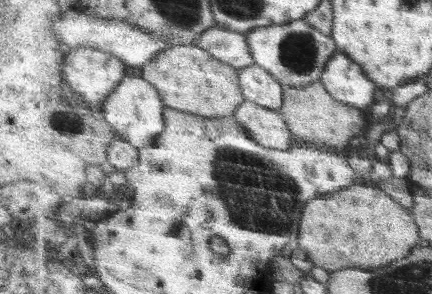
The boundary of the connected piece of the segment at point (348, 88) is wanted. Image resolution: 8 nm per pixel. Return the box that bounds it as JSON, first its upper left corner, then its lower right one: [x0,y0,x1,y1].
[321,52,381,111]

